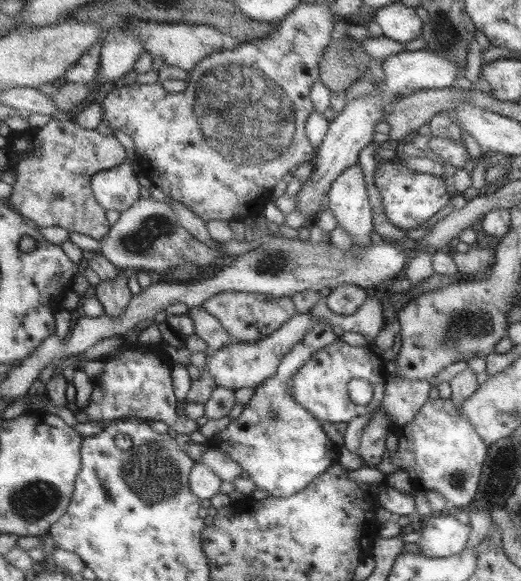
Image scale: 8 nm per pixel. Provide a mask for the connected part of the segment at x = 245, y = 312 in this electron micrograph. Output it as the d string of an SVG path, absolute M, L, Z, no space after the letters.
M225 291L214 294L202 307L226 328L233 341L255 342L268 337L297 314L292 297L277 298L271 294Z

